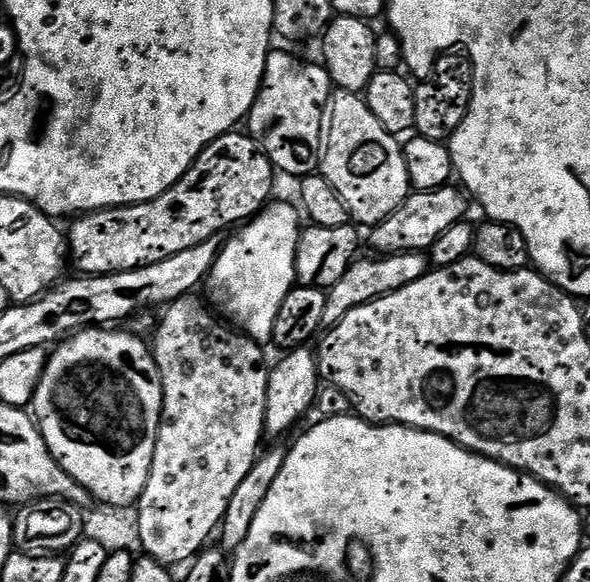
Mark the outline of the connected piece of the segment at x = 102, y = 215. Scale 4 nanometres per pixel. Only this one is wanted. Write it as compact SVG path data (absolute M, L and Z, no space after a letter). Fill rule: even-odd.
M249 133L238 134L222 135L212 141L203 149L200 157L196 157L188 173L184 173L184 177L180 177L180 181L176 181L176 185L172 185L172 189L168 189L160 197L131 207L91 211L75 218L74 228L68 231L68 255L73 266L75 263L82 275L111 275L117 271L131 271L148 263L176 257L176 253L184 253L184 249L192 249L192 245L200 245L200 241L221 236L221 231L233 223L242 225L253 219L271 202L276 168Z

